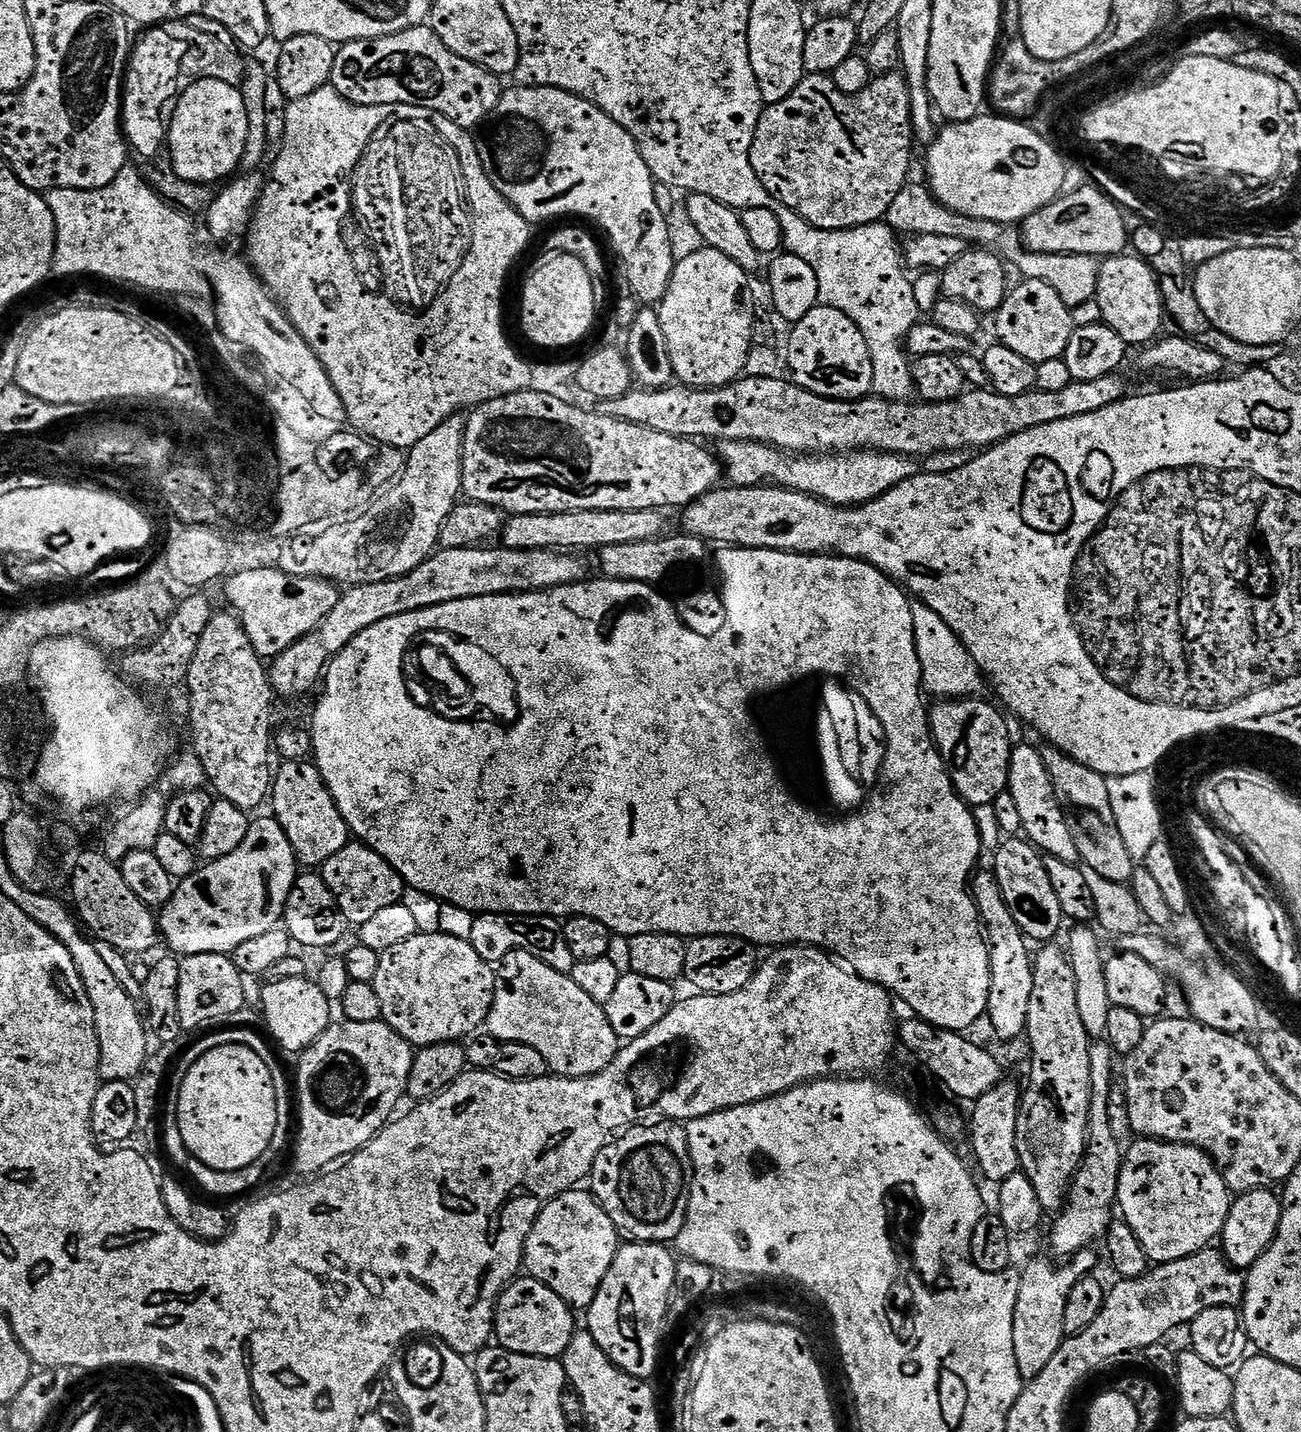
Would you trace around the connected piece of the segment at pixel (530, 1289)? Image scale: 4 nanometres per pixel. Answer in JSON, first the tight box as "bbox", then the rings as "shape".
{"bbox":[494,1278,578,1358],"shape":[[[517,1278],[505,1288],[496,1303],[494,1336],[499,1347],[514,1354],[560,1358],[578,1331],[572,1315],[573,1309],[558,1294],[554,1294],[550,1286],[531,1278]]]}

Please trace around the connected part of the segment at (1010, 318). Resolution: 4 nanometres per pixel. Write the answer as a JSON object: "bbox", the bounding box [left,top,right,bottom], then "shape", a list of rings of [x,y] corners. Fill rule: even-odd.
{"bbox":[995,279,1074,365],"shape":[[[1021,279],[1019,283],[1017,288],[1015,285],[1009,291],[1000,311],[995,313],[995,339],[1035,365],[1061,359],[1066,346],[1070,346],[1074,331],[1073,309],[1068,308],[1066,302],[1058,298],[1058,293],[1051,286],[1046,286],[1046,282]]]}

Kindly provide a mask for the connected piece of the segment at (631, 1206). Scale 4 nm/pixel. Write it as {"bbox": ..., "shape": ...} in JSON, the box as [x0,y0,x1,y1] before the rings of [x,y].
{"bbox":[590,1122,693,1245],"shape":[[[653,1122],[625,1131],[600,1151],[590,1173],[590,1191],[610,1214],[617,1232],[636,1242],[667,1245],[675,1241],[686,1222],[693,1175],[687,1127],[680,1122]]]}

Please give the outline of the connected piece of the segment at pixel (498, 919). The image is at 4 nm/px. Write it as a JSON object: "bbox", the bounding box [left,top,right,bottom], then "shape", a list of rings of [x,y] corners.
{"bbox":[468,912,577,974],"shape":[[[502,912],[480,914],[475,917],[468,940],[489,962],[499,962],[511,952],[529,952],[534,958],[546,962],[546,966],[565,974],[570,974],[577,962],[570,950],[570,942],[566,942],[563,923],[555,916],[510,916]]]}

